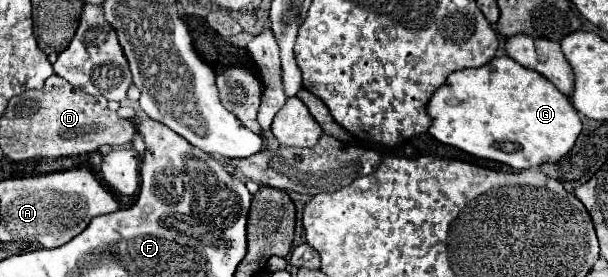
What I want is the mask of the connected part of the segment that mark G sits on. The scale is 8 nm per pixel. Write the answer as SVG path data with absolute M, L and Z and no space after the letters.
M496 56L480 68L456 70L446 78L446 82L432 94L430 102L426 104L426 112L432 118L428 132L442 144L464 150L476 158L494 160L516 170L524 170L544 162L556 162L574 146L582 130L582 122L578 112L568 102L568 96L556 90L556 86L546 82L546 78L542 78L538 72L520 66L510 56Z

